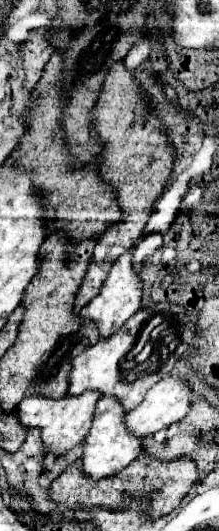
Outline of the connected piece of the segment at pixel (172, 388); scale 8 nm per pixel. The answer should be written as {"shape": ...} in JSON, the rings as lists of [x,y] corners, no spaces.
{"shape":[[[163,378],[141,400],[141,404],[125,414],[125,426],[135,438],[147,438],[155,432],[179,422],[191,406],[195,394],[187,382],[177,378]]]}

